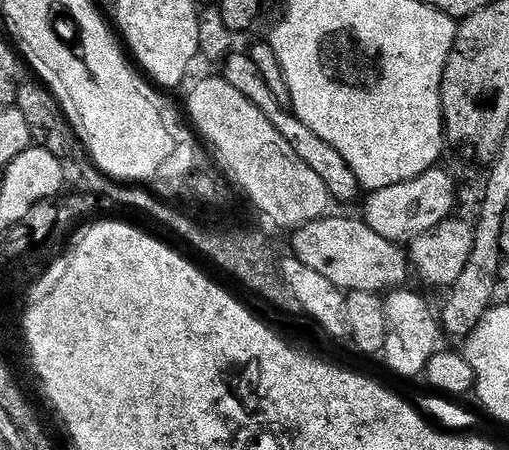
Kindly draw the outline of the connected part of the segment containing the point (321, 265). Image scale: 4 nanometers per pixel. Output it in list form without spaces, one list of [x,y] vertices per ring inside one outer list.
[[[327,216],[300,226],[293,231],[293,257],[298,258],[315,272],[320,272],[343,292],[368,292],[385,295],[389,291],[405,287],[412,278],[412,267],[407,251],[399,243],[376,236],[361,217],[334,218]]]

